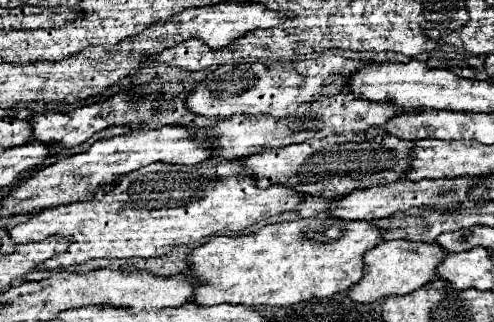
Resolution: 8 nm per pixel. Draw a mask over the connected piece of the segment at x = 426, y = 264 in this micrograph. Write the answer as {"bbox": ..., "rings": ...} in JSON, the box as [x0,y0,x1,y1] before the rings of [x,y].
{"bbox":[348,240,444,302],"rings":[[[410,240],[380,242],[370,252],[364,254],[364,274],[348,290],[348,298],[354,302],[376,302],[388,296],[404,296],[424,286],[426,282],[436,280],[436,266],[444,260],[444,250],[436,244],[410,244]]]}

